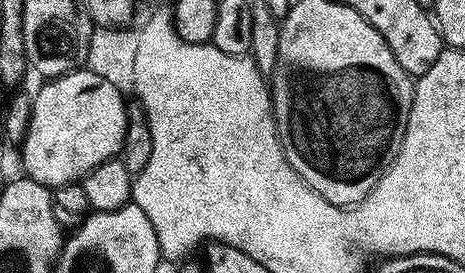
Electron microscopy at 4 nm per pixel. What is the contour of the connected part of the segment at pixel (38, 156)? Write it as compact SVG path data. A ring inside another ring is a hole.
M91 67L75 68L43 84L33 93L31 117L21 144L22 172L55 191L58 185L85 178L122 150L129 105L123 102L121 89Z

